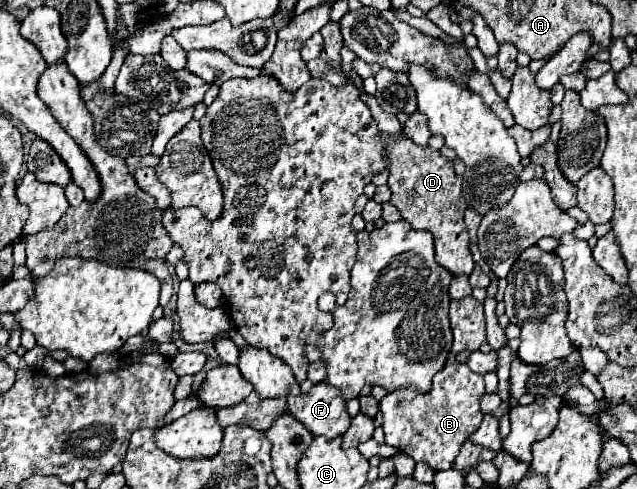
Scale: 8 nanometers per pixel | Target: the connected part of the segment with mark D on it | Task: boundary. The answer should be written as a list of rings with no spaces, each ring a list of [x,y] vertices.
[[[405,134],[401,138],[391,138],[387,144],[387,154],[389,154],[389,182],[387,186],[391,188],[393,196],[391,196],[391,204],[397,206],[397,210],[401,212],[403,220],[407,220],[411,224],[413,230],[427,230],[433,234],[435,238],[435,260],[447,268],[451,274],[471,274],[475,262],[469,250],[469,236],[467,236],[467,228],[463,222],[463,214],[465,214],[465,198],[461,196],[461,178],[455,176],[453,172],[453,160],[441,156],[439,150],[431,150],[429,146],[417,146],[413,144]]]

